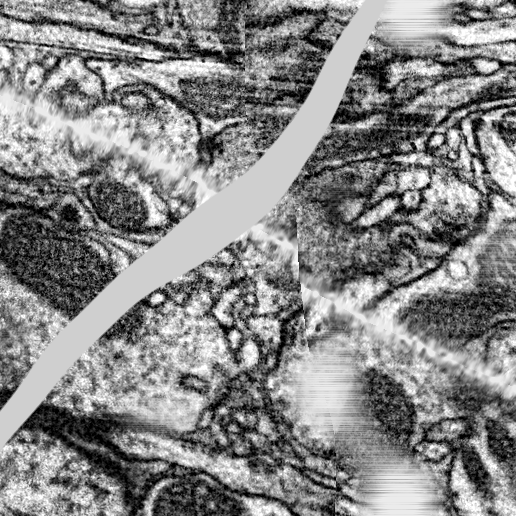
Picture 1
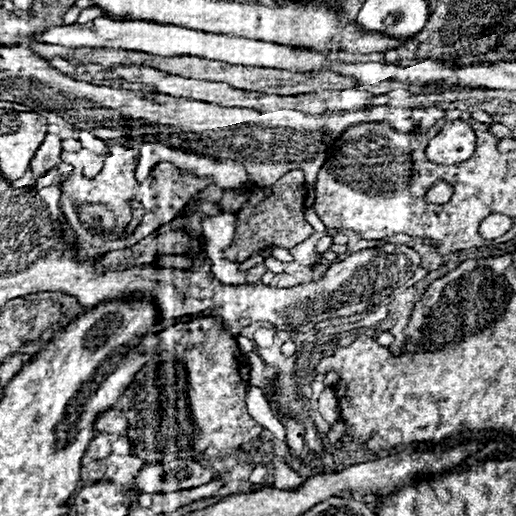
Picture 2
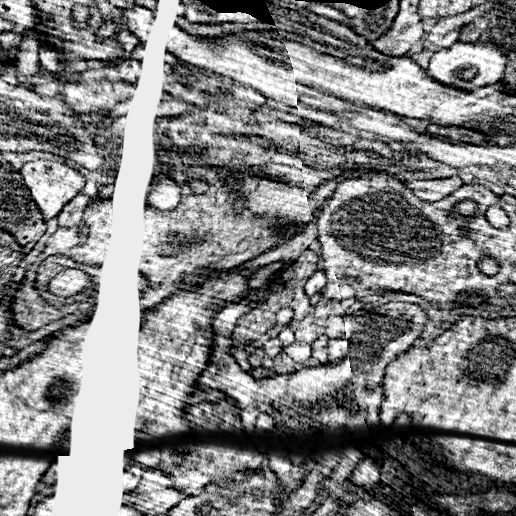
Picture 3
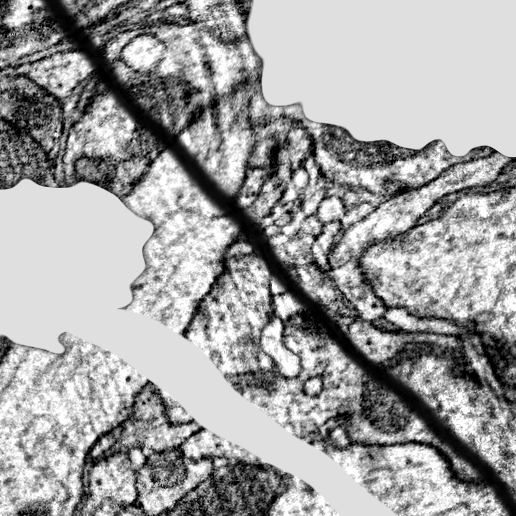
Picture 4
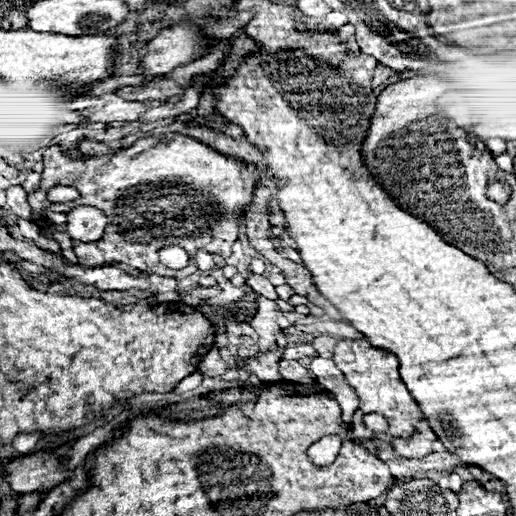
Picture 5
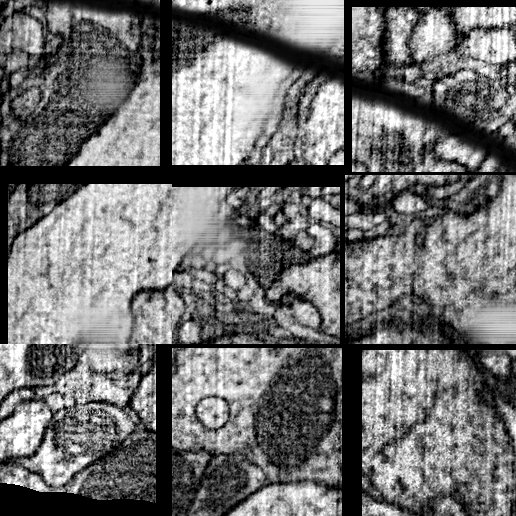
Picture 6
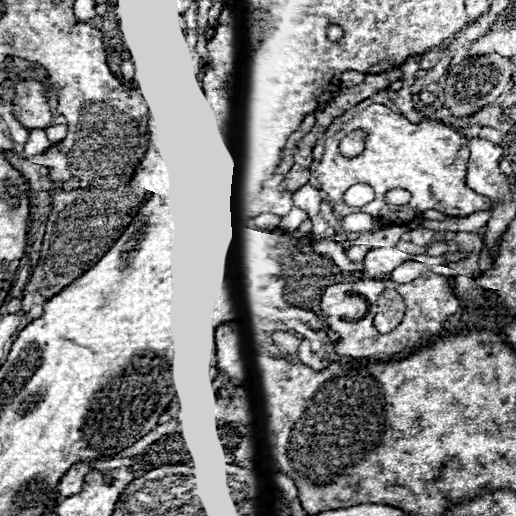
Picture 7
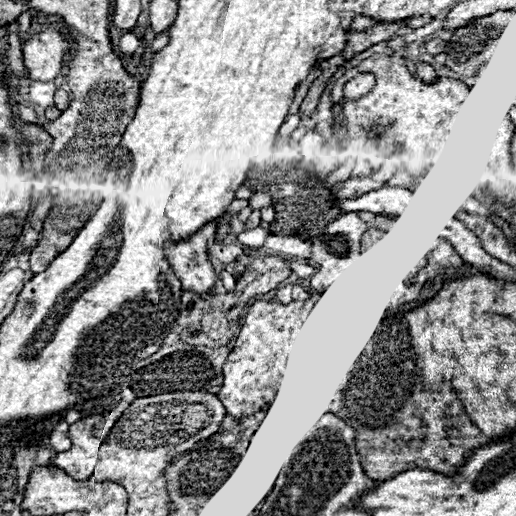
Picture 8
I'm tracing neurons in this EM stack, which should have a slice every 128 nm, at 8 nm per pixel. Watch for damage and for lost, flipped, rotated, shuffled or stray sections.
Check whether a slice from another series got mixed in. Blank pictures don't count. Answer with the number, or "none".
none

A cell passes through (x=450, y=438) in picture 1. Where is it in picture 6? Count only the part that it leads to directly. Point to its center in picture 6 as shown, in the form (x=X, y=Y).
(x=102, y=359)

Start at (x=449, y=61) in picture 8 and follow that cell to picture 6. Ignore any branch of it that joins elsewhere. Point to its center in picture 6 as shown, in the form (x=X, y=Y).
(x=461, y=102)

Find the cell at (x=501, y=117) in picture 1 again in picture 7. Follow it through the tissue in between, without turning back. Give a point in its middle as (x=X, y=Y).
(x=31, y=110)

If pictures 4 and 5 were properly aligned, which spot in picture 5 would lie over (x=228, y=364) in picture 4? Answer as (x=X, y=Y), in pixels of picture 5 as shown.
(x=389, y=445)

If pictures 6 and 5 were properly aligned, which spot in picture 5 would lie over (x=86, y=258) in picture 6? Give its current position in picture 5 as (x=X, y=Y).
(x=448, y=316)

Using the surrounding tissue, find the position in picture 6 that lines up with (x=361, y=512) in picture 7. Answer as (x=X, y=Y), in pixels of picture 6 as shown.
(x=315, y=485)

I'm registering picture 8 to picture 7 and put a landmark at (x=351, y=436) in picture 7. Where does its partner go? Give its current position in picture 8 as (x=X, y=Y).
(x=397, y=396)

